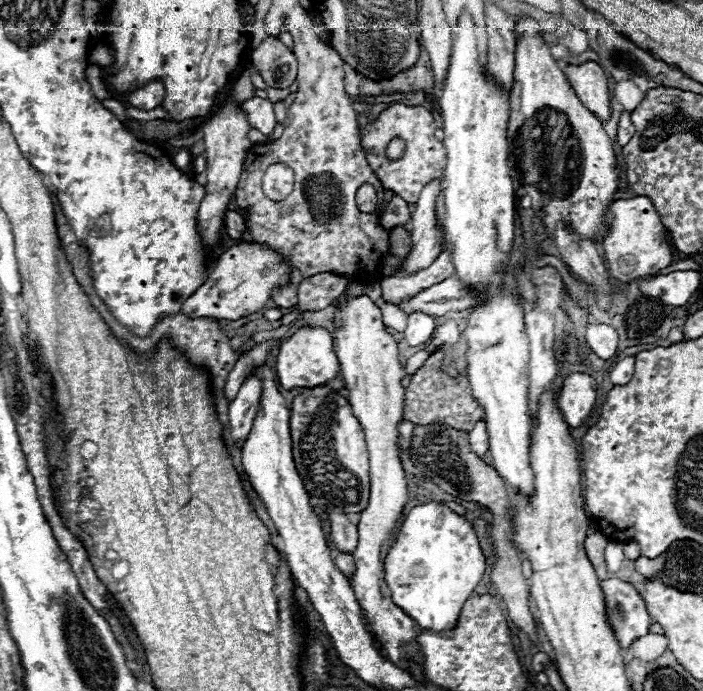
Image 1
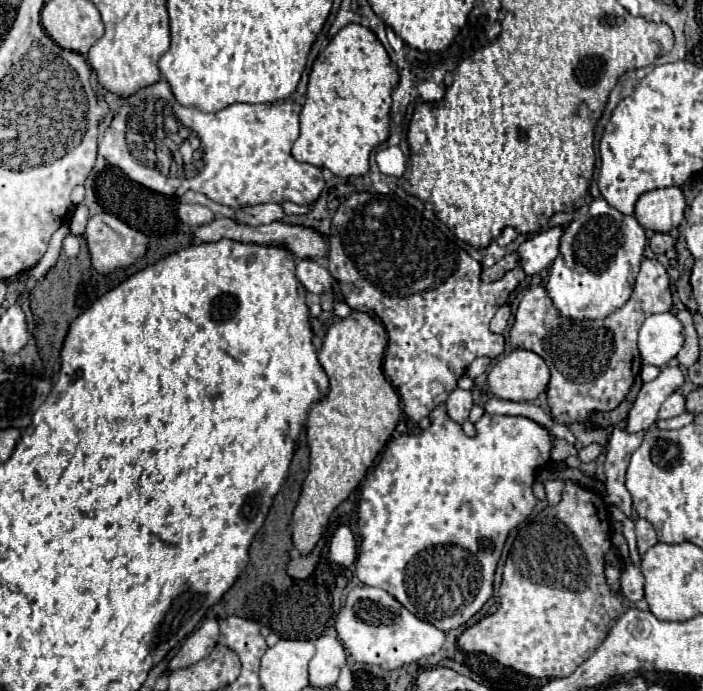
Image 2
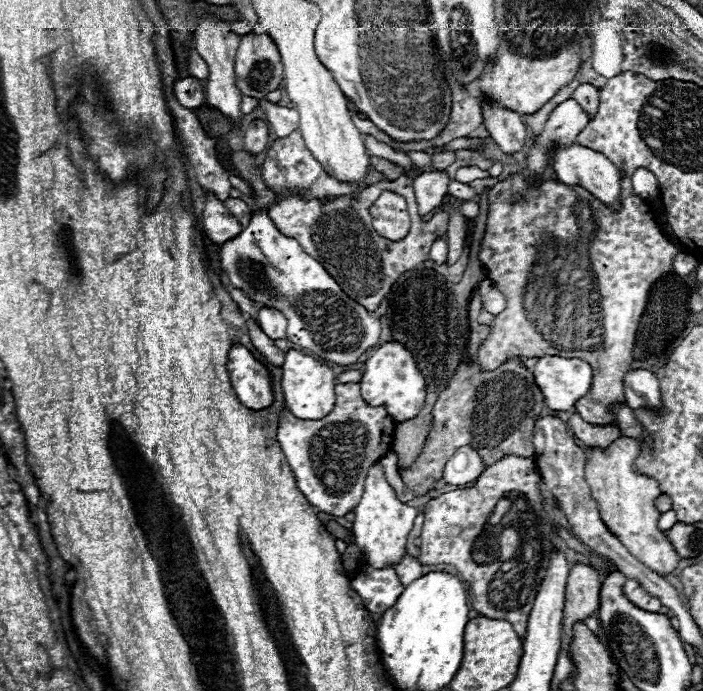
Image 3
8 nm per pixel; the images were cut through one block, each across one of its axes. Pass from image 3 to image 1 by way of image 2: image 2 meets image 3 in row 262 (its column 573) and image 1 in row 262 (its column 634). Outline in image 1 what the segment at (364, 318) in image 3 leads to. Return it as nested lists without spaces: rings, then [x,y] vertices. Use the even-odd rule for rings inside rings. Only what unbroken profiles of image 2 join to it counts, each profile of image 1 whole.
[[[240,242],[238,246],[228,248],[220,256],[208,280],[182,304],[182,314],[192,318],[208,316],[234,320],[264,310],[270,300],[270,290],[288,280],[286,270],[288,268],[280,264],[280,256],[270,252],[266,246],[258,246],[254,242]]]

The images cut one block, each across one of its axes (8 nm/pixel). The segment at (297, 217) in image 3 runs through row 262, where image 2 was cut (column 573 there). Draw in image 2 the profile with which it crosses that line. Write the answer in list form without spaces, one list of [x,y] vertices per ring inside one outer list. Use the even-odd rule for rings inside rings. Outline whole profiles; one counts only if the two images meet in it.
[[[644,260],[636,278],[630,300],[612,316],[594,322],[574,322],[558,314],[544,286],[530,286],[518,306],[514,326],[510,328],[510,346],[524,348],[544,358],[550,368],[548,406],[556,422],[584,422],[590,412],[614,410],[628,394],[634,378],[642,368],[636,346],[642,322],[656,312],[672,308],[672,294],[666,268],[658,260]]]

